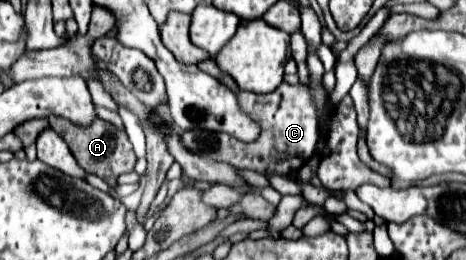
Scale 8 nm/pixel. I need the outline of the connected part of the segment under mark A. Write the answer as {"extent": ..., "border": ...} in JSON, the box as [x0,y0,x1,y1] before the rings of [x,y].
{"extent":[50,117,136,187],"border":[[[50,117],[50,127],[66,141],[66,145],[70,147],[72,155],[76,157],[78,165],[86,171],[86,173],[92,173],[92,175],[98,175],[100,179],[104,179],[110,187],[116,187],[116,179],[118,175],[122,173],[128,173],[134,169],[134,163],[136,163],[136,155],[132,151],[132,145],[128,141],[128,135],[124,131],[118,131],[114,129],[110,123],[102,121],[102,119],[96,119],[90,127],[76,127],[72,125],[68,119],[62,119],[62,117]]]}

